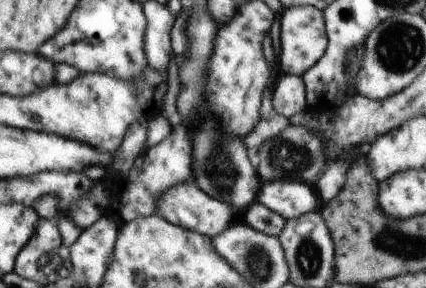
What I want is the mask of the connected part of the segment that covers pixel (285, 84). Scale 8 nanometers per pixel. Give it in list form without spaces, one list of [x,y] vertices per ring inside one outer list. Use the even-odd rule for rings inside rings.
[[[280,73],[280,80],[272,91],[274,113],[290,118],[307,111],[306,85],[296,75]]]

